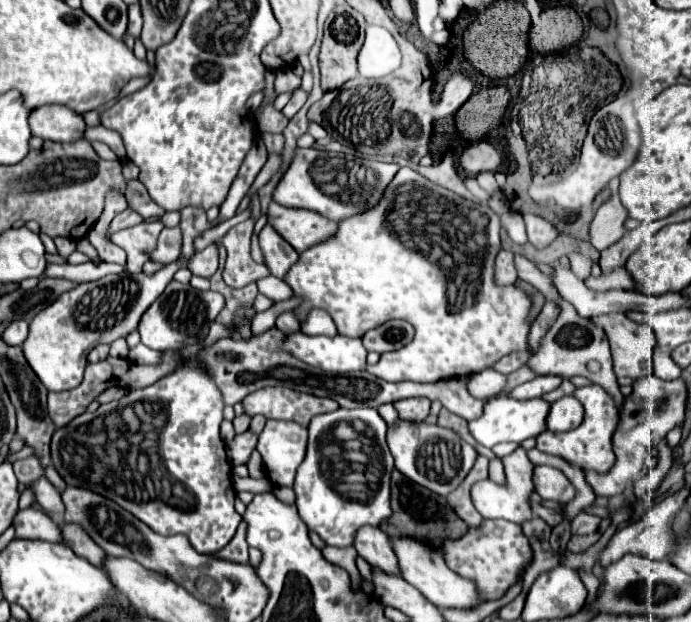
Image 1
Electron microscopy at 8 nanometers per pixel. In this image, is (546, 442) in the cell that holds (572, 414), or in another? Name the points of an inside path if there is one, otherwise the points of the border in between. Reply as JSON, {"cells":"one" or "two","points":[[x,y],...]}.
{"cells":"two","points":[[547,430],[564,432],[571,431],[580,426],[585,415],[585,409],[583,402],[573,395]]}

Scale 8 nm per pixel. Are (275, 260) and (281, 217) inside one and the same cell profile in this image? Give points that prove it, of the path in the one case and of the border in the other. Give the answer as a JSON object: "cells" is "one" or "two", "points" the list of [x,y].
{"cells":"two","points":[[268,224],[270,224],[288,243],[290,243],[290,245],[292,245],[292,247],[294,247],[294,249],[296,249],[296,251],[299,254]]}

